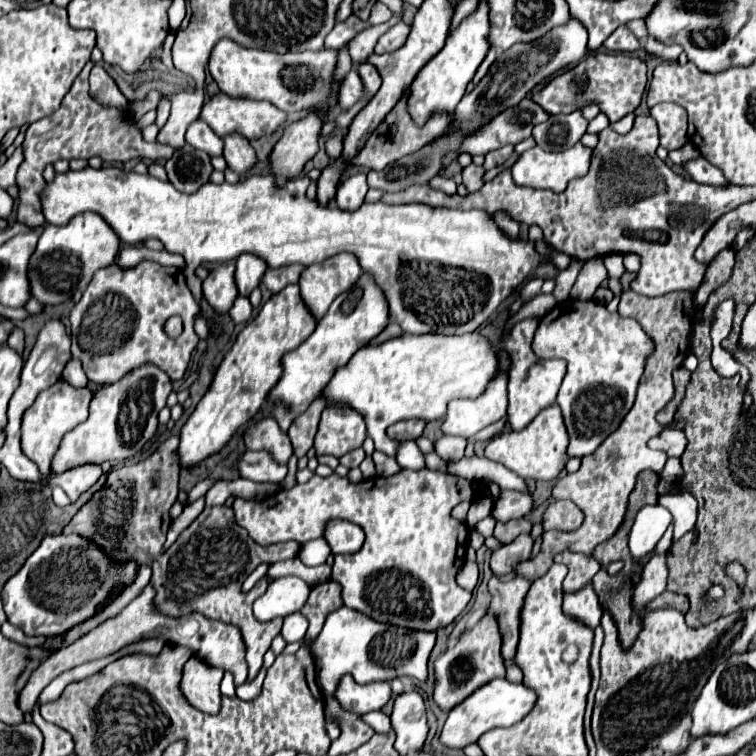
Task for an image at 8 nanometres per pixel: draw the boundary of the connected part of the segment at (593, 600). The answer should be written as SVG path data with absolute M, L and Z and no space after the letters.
M592 584L564 594L564 612L572 618L578 618L580 622L586 622L586 626L596 628L600 624L602 606L598 602L598 594L594 592Z

